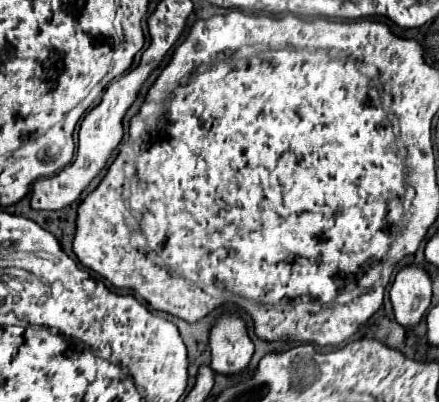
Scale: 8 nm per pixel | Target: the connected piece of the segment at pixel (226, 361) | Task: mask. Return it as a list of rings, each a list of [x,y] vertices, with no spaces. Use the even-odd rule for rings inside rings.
[[[223,316],[211,330],[211,368],[219,374],[233,376],[247,370],[253,356],[253,342],[247,336],[245,322],[235,316]]]

